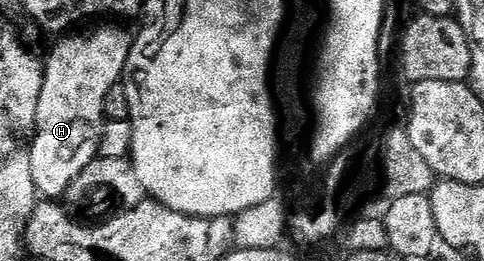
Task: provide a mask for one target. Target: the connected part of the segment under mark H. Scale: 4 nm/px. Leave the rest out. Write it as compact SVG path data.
M98 26L83 34L74 33L78 32L67 33L63 42L55 44L50 59L45 59L44 88L40 88L40 104L36 104L36 124L29 139L31 142L28 153L34 188L46 200L61 199L68 184L80 174L81 169L99 157L98 149L104 125L104 96L108 96L108 88L112 88L112 84L123 81L132 45L132 34L118 26Z

